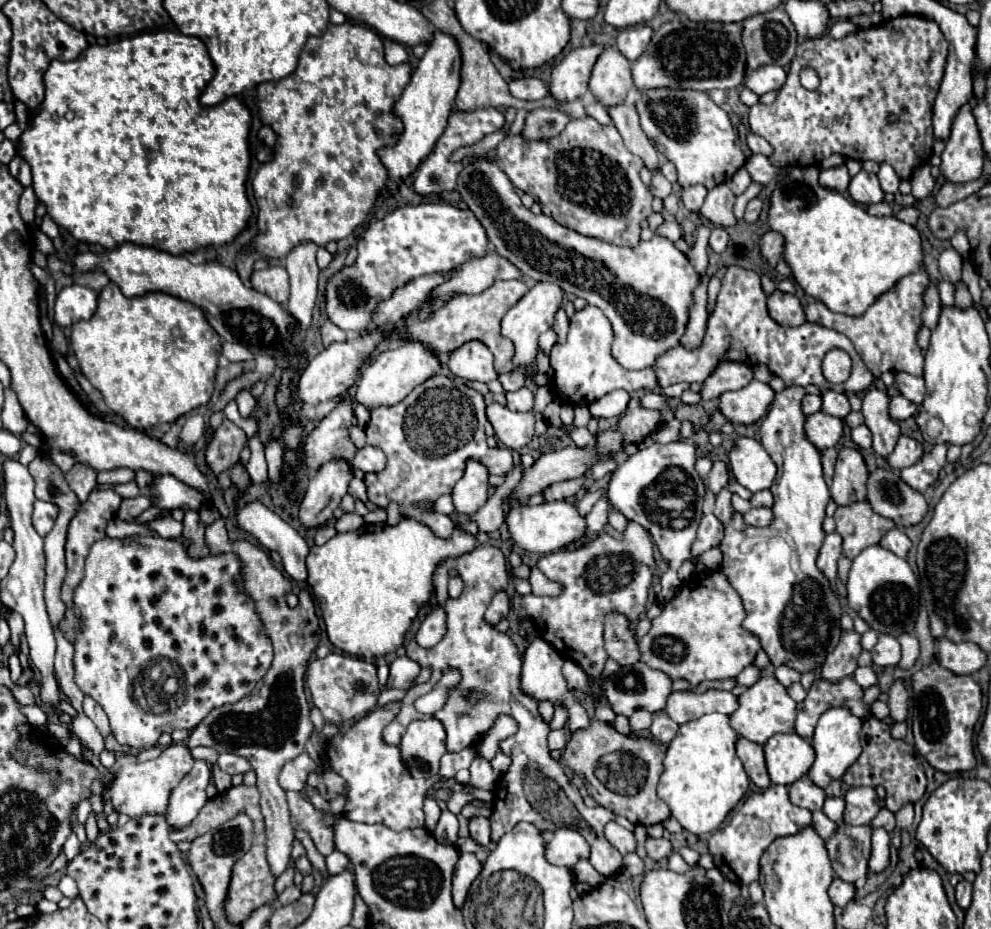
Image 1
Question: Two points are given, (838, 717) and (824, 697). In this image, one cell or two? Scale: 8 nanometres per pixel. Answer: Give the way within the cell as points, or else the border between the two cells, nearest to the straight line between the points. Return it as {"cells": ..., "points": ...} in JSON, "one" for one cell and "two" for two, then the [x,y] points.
{"cells":"two","points":[[811,743],[819,718],[831,708],[848,708],[853,713],[853,716],[862,721]]}

